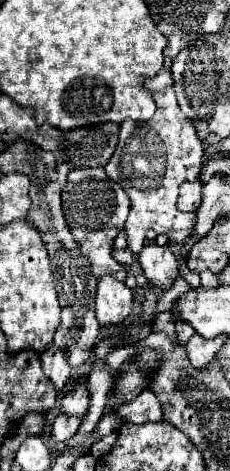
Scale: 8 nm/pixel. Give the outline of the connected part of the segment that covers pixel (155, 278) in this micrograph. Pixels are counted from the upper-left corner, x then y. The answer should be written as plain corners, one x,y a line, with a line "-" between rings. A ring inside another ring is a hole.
147,244
139,254
139,264
143,266
143,274
147,276
149,284
155,284
157,288
167,288
167,284
171,284
179,272
177,258
169,244

